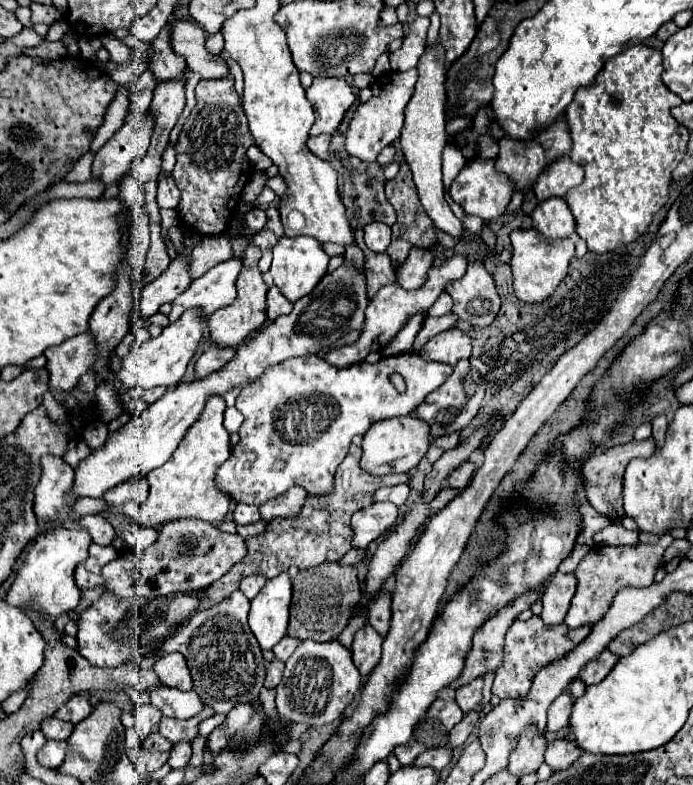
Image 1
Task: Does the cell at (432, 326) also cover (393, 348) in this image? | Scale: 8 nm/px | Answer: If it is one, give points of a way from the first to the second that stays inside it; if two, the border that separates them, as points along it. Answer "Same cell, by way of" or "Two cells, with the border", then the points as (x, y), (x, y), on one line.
Two cells, with the border (413, 353), (413, 345), (416, 336), (418, 335), (418, 332), (422, 329), (423, 323), (425, 322), (427, 315)

